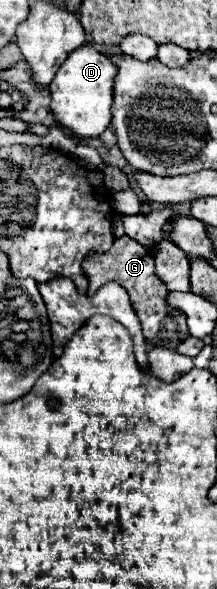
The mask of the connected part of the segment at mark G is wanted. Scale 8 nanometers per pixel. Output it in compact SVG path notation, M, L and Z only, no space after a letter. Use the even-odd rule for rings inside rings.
M121 236L113 242L109 252L87 254L83 260L83 272L89 278L89 290L87 290L89 296L93 296L99 286L103 286L105 282L111 282L111 280L115 280L123 288L127 288L133 308L139 314L139 320L143 326L143 336L149 342L153 342L155 346L165 346L165 348L175 350L181 344L181 340L185 340L189 336L187 324L183 320L183 312L179 312L177 308L171 308L167 304L169 290L163 284L163 280L159 280L159 276L155 276L155 256L153 256L151 248L139 244L137 240L133 240L129 236Z

